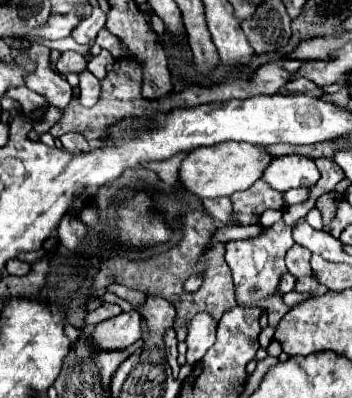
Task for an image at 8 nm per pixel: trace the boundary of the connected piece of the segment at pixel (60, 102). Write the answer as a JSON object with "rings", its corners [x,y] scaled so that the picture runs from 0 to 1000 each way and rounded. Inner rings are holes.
{"rings":[[[94,111],[94,121],[82,126],[82,141],[71,151],[94,151],[99,176],[77,191],[71,216],[99,226],[105,236],[134,241],[145,266],[162,266],[168,276],[179,276],[202,256],[207,221],[196,216],[196,206],[173,186],[162,186],[145,171],[139,141],[145,141],[145,121],[116,116],[116,111]]]}

